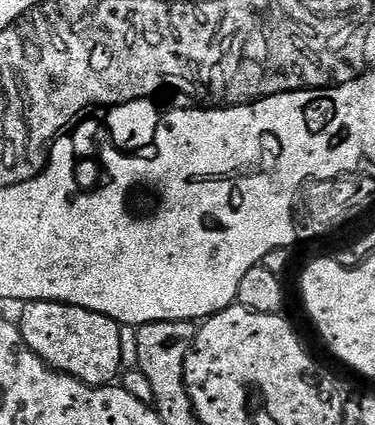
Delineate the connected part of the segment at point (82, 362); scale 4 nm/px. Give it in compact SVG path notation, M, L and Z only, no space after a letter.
M38 301L37 303L23 304L18 326L24 343L48 367L80 379L91 387L106 387L117 382L122 371L122 337L120 336L121 324L102 313L94 313L90 309L75 307L69 303L51 303Z

